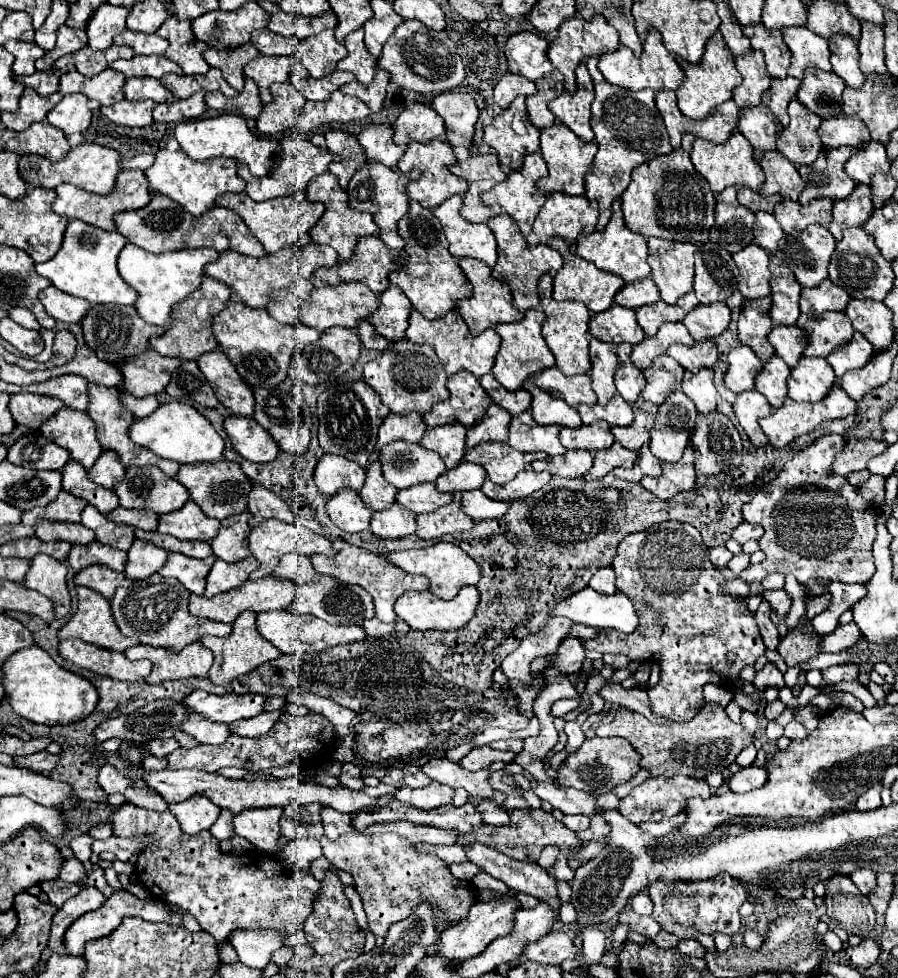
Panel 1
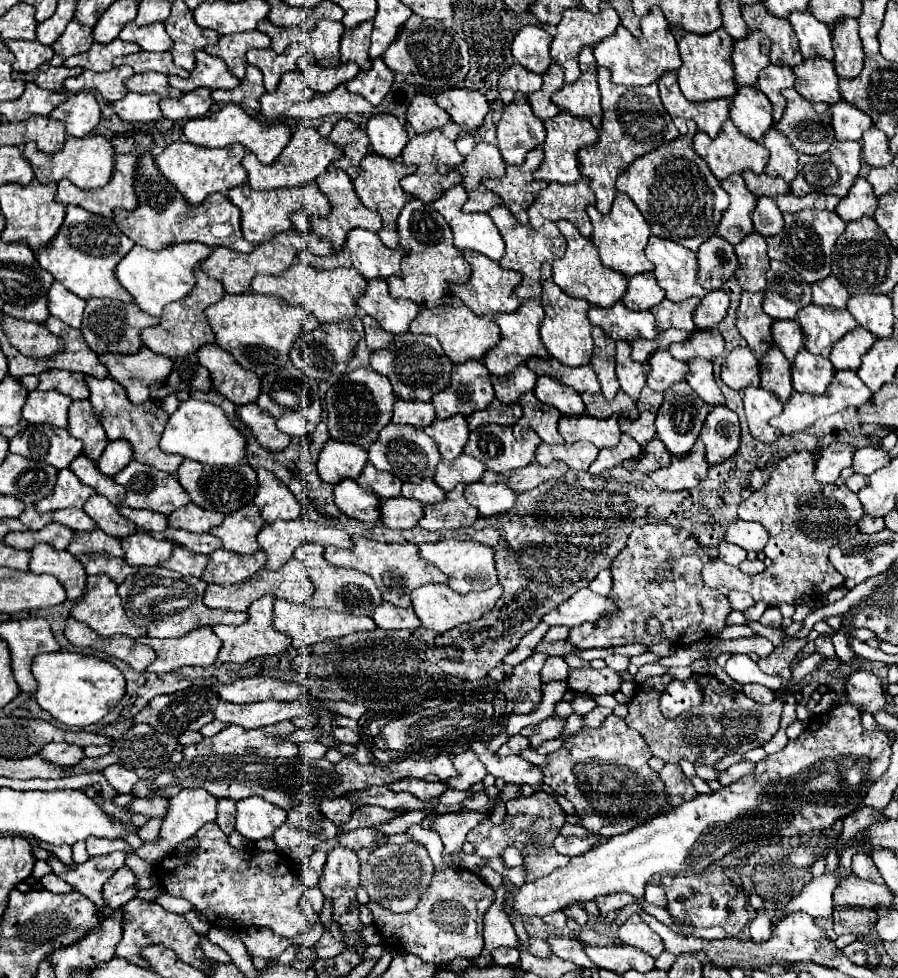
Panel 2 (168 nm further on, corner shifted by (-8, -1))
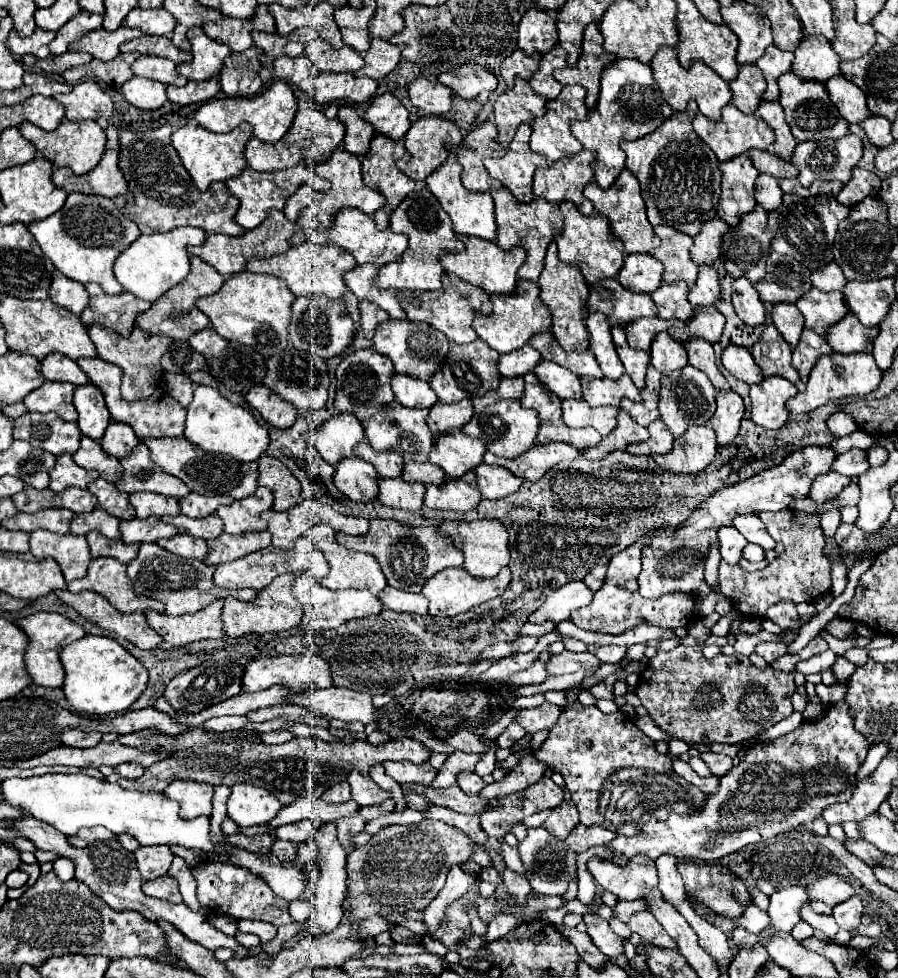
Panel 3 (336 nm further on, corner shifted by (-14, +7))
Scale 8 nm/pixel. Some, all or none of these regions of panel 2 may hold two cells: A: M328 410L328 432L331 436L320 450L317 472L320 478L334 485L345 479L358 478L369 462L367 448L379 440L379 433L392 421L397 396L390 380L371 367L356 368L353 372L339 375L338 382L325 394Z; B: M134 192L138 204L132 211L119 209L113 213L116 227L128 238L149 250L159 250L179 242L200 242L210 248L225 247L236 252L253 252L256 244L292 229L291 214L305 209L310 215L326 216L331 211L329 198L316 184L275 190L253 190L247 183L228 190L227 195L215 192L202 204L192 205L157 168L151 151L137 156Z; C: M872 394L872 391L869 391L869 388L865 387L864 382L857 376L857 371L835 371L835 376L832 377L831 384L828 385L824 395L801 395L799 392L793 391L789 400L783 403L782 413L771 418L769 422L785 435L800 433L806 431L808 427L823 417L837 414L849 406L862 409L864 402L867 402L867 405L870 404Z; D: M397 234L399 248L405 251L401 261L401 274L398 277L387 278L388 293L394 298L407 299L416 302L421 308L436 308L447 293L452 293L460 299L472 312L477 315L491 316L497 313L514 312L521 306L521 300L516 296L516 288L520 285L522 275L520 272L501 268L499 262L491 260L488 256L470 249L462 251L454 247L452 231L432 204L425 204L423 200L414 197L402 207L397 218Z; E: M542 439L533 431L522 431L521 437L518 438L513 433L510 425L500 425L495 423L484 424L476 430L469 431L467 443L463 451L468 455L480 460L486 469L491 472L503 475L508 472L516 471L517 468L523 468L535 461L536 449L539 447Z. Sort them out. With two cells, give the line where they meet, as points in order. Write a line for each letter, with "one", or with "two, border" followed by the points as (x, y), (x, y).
A: two, border (331, 438), (356, 444), (365, 450)
B: two, border (227, 195), (240, 212), (239, 227), (241, 235), (254, 245)
C: one
D: two, border (461, 251), (470, 267), (469, 277), (464, 282), (451, 282), (447, 288), (449, 292)
E: one

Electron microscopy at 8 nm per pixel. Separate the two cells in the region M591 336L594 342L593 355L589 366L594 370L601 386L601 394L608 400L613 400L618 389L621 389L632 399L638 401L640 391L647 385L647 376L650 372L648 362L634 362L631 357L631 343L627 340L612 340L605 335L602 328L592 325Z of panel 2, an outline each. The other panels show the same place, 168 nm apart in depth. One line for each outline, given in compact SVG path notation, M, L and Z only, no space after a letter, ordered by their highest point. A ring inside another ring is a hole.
M592 325L591 336L594 342L593 355L589 366L594 370L601 386L601 394L613 400L621 389L615 371L615 340L609 339L602 328Z
M616 340L615 371L621 390L632 399L638 401L640 391L647 385L650 372L648 362L634 362L631 357L631 343L627 340Z

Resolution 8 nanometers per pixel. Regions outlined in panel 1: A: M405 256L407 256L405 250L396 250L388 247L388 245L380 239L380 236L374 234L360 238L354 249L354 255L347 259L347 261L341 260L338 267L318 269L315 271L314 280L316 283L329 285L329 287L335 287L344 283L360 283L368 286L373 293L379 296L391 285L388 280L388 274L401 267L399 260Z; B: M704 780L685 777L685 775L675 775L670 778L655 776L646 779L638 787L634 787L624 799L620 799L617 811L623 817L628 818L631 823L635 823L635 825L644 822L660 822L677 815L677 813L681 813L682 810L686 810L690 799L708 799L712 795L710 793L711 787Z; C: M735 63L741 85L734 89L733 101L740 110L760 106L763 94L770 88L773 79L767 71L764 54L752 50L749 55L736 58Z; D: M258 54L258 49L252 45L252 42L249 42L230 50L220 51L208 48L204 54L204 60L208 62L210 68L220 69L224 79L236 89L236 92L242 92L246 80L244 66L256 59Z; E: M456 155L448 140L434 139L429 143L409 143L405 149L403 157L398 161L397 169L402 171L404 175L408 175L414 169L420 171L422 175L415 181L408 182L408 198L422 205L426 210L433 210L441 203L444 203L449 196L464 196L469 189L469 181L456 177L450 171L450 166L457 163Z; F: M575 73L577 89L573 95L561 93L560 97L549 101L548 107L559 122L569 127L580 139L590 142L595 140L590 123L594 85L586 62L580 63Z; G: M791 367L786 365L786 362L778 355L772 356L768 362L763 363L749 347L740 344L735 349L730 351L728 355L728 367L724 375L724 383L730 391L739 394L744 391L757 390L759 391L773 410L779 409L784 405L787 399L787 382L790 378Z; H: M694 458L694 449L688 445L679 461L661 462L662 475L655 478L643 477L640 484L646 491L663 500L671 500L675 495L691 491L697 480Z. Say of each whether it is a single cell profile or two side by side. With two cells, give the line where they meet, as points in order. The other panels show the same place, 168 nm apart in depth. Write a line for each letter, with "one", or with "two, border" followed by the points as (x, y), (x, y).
A: one
B: one
C: one
D: one
E: one
F: one
G: two, border (764, 363), (754, 379), (755, 389)
H: one

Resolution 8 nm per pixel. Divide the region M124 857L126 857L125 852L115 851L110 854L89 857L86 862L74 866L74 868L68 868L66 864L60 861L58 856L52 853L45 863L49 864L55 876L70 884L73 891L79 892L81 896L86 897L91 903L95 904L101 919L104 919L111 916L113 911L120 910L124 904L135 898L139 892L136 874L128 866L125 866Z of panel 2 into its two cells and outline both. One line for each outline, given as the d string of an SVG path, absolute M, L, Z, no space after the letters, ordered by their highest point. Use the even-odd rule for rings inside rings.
M115 851L89 857L86 862L68 868L52 853L45 863L49 864L55 876L70 884L73 891L79 892L81 896L95 904L101 919L104 919L112 915L113 909L110 909L104 900L103 886L119 868L125 865L124 857L126 857L125 852Z
M128 866L119 868L103 886L103 897L110 909L116 911L138 894L136 874Z

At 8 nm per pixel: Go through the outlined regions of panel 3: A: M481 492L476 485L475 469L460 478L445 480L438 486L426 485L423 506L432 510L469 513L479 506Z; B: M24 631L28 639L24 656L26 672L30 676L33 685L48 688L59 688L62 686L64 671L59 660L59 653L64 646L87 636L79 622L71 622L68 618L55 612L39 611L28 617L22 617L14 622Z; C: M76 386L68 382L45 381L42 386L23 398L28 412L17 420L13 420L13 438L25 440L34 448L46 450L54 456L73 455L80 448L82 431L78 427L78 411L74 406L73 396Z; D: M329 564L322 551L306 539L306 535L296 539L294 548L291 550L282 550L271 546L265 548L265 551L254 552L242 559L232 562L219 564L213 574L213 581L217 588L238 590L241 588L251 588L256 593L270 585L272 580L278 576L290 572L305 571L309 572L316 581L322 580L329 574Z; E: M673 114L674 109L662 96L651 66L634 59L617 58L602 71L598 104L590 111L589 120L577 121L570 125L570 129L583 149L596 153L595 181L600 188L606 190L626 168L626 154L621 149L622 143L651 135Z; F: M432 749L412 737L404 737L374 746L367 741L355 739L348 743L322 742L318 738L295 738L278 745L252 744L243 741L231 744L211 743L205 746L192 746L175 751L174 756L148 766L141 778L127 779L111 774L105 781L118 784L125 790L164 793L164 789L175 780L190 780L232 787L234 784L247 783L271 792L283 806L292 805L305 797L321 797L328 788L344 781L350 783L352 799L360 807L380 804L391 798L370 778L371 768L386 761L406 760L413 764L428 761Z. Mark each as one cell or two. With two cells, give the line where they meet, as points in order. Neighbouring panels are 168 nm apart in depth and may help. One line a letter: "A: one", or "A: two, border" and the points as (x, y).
A: one
B: one
C: two, border (28, 411), (54, 412), (65, 421), (76, 421)
D: one
E: one
F: two, border (369, 777), (362, 776), (354, 770), (347, 777), (347, 780)

